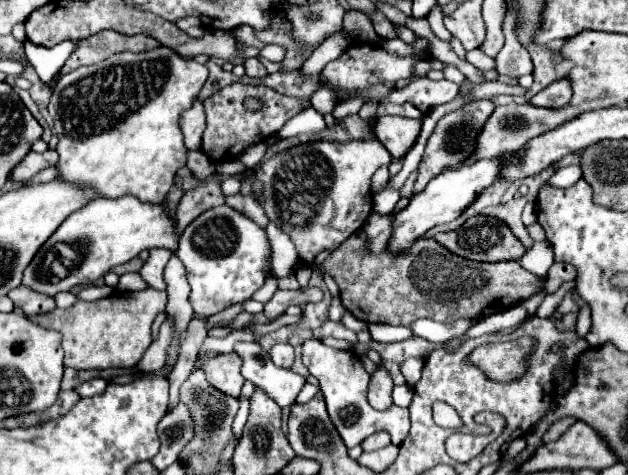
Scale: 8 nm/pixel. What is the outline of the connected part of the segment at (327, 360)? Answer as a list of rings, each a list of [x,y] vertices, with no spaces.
[[[312,338],[302,344],[302,362],[308,368],[312,376],[318,378],[320,390],[324,394],[328,414],[332,424],[336,426],[342,442],[346,448],[354,448],[362,444],[368,436],[376,432],[388,432],[392,438],[392,444],[402,444],[402,440],[408,436],[410,430],[410,418],[408,418],[408,408],[388,408],[388,410],[374,410],[368,400],[368,372],[364,370],[360,358],[348,350],[336,350],[324,346],[320,340]]]

